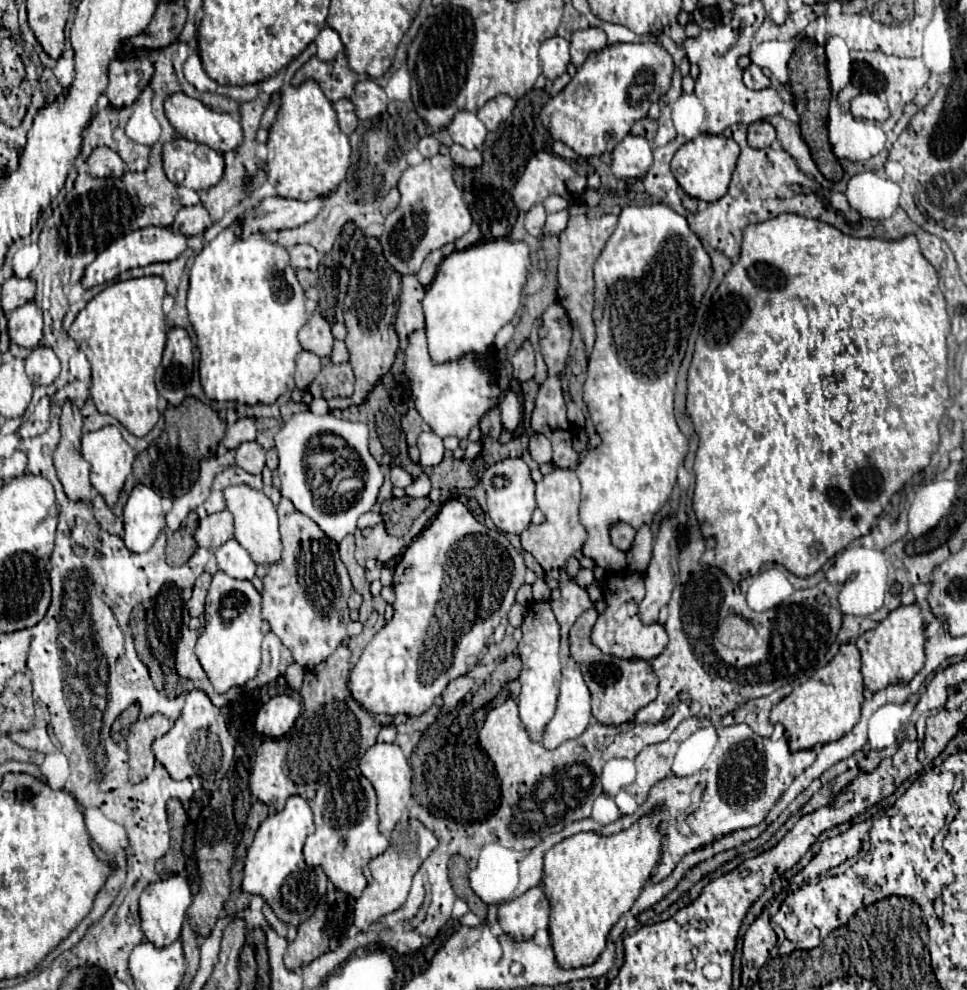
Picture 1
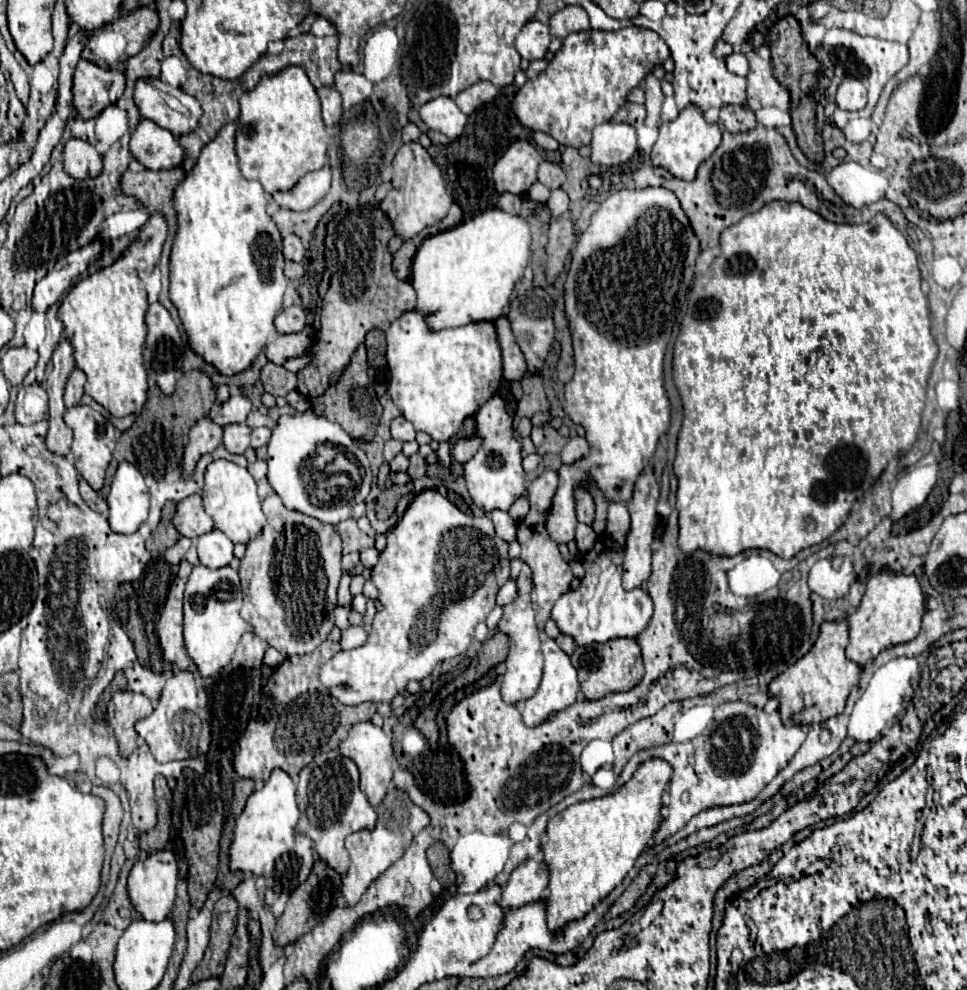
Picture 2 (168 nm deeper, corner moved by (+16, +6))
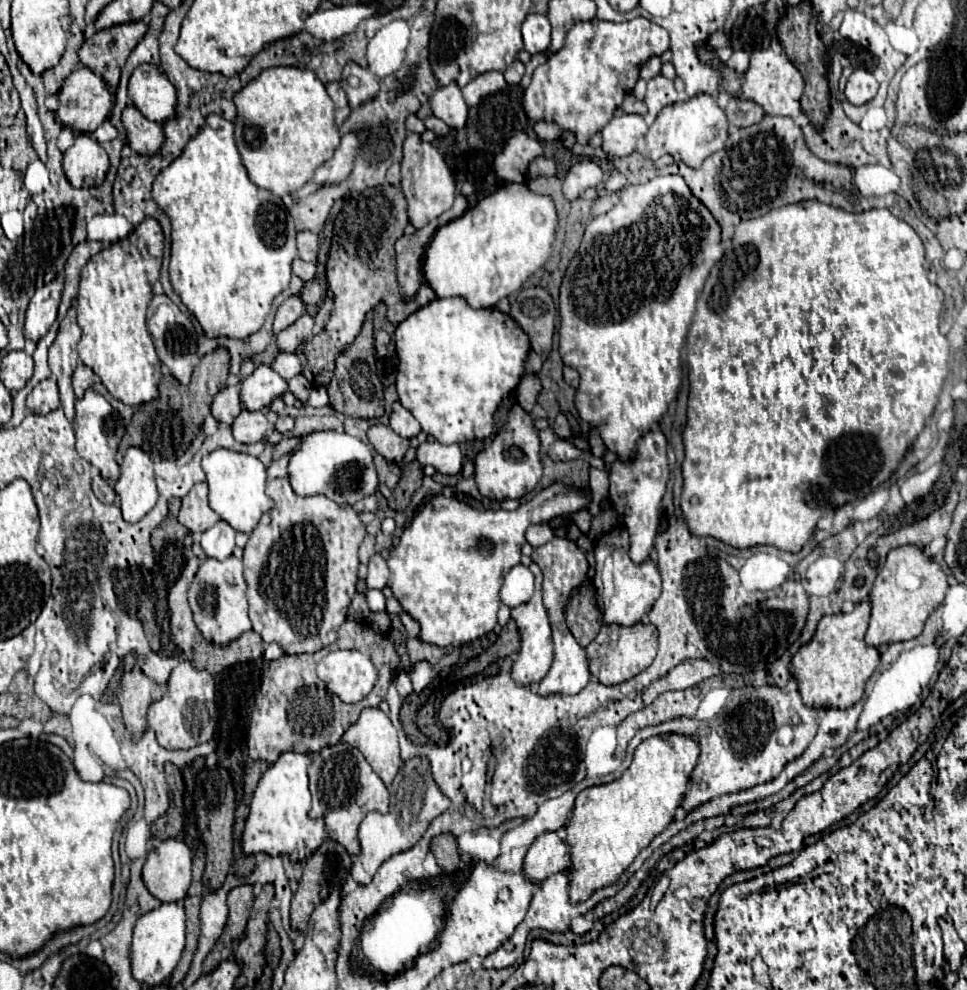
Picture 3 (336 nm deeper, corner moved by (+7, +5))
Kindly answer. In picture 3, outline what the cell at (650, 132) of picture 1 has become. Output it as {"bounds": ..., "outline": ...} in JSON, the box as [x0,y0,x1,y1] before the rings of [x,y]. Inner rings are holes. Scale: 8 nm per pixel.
{"bounds":[621,94,647,116],"outline":[[[633,94],[625,96],[621,108],[623,108],[623,112],[627,112],[627,114],[641,114],[641,116],[647,114],[647,106],[645,106],[645,102],[637,100]]]}

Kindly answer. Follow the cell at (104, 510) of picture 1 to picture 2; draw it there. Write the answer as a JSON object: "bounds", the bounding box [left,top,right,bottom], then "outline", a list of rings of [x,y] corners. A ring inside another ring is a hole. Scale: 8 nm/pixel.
{"bounds":[80,479,108,515],"outline":[[[84,479],[80,481],[80,495],[82,495],[82,499],[84,499],[84,503],[88,505],[88,507],[92,507],[94,511],[98,511],[98,513],[104,513],[106,515],[106,511],[108,511],[108,505],[106,505],[106,501],[100,497],[100,493],[98,491],[94,491]]]}

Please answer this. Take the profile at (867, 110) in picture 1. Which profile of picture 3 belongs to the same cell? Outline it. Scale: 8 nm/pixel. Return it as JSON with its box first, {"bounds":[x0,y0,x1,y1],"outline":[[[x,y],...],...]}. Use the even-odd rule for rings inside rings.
{"bounds":[845,68,877,104],"outline":[[[857,68],[849,80],[847,80],[847,86],[845,86],[845,96],[851,104],[865,104],[869,102],[875,94],[877,94],[877,80],[873,78],[871,72],[867,72],[865,68]]]}

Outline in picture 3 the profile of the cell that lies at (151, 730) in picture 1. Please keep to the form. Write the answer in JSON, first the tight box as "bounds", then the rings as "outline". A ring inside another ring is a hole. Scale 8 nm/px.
{"bounds":[119,668,163,742],"outline":[[[133,668],[123,674],[119,682],[119,704],[123,708],[123,720],[131,734],[131,738],[137,742],[141,734],[147,728],[147,708],[155,700],[163,696],[163,688],[147,678],[141,668]]]}

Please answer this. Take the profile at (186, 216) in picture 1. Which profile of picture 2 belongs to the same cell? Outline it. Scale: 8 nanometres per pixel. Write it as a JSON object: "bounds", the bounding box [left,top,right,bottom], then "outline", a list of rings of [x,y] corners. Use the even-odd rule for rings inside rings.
{"bounds":[58,213,168,417],"outline":[[[154,213],[122,259],[74,285],[58,309],[64,335],[74,347],[74,361],[88,377],[84,391],[112,417],[138,415],[146,403],[148,375],[142,365],[142,349],[148,333],[148,325],[144,323],[148,313],[146,279],[160,259],[166,237],[168,223],[164,215]]]}

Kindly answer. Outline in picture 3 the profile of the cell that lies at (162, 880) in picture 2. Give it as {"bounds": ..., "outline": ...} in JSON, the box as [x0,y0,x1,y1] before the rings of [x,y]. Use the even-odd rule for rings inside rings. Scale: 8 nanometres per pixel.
{"bounds":[143,838,191,902],"outline":[[[177,838],[157,844],[143,866],[143,880],[149,892],[161,902],[179,902],[191,884],[191,848]]]}

